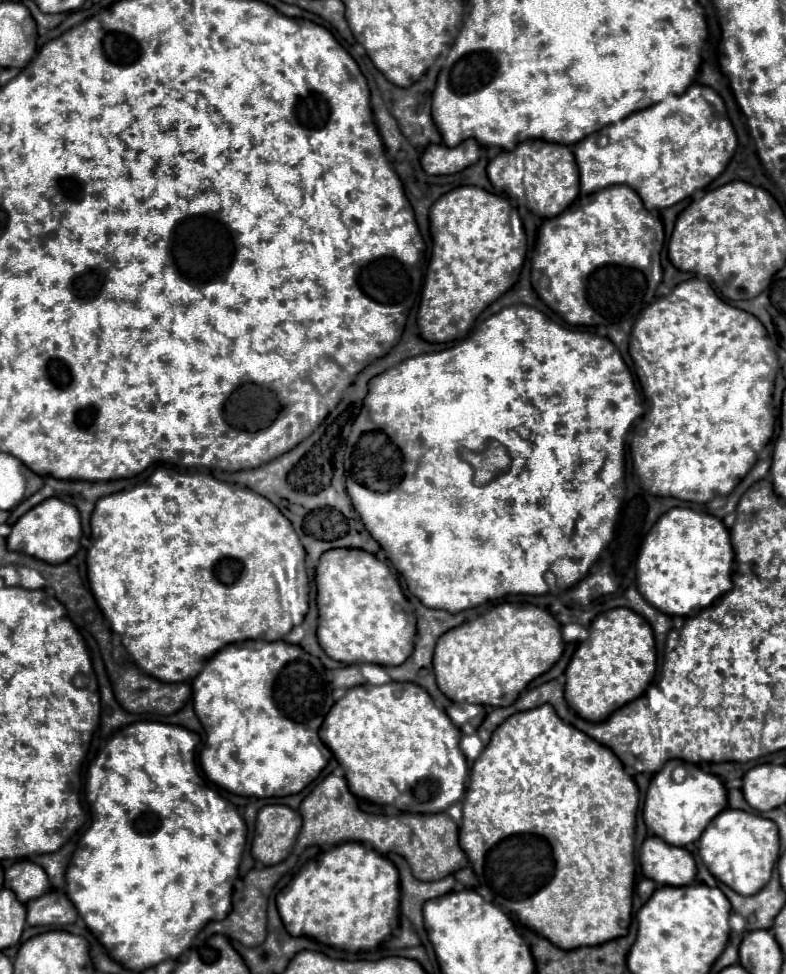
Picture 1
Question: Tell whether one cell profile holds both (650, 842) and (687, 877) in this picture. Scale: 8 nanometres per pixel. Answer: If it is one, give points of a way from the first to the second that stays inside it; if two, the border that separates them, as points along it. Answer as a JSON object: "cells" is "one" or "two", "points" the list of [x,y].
{"cells":"one","points":[[667,859]]}

